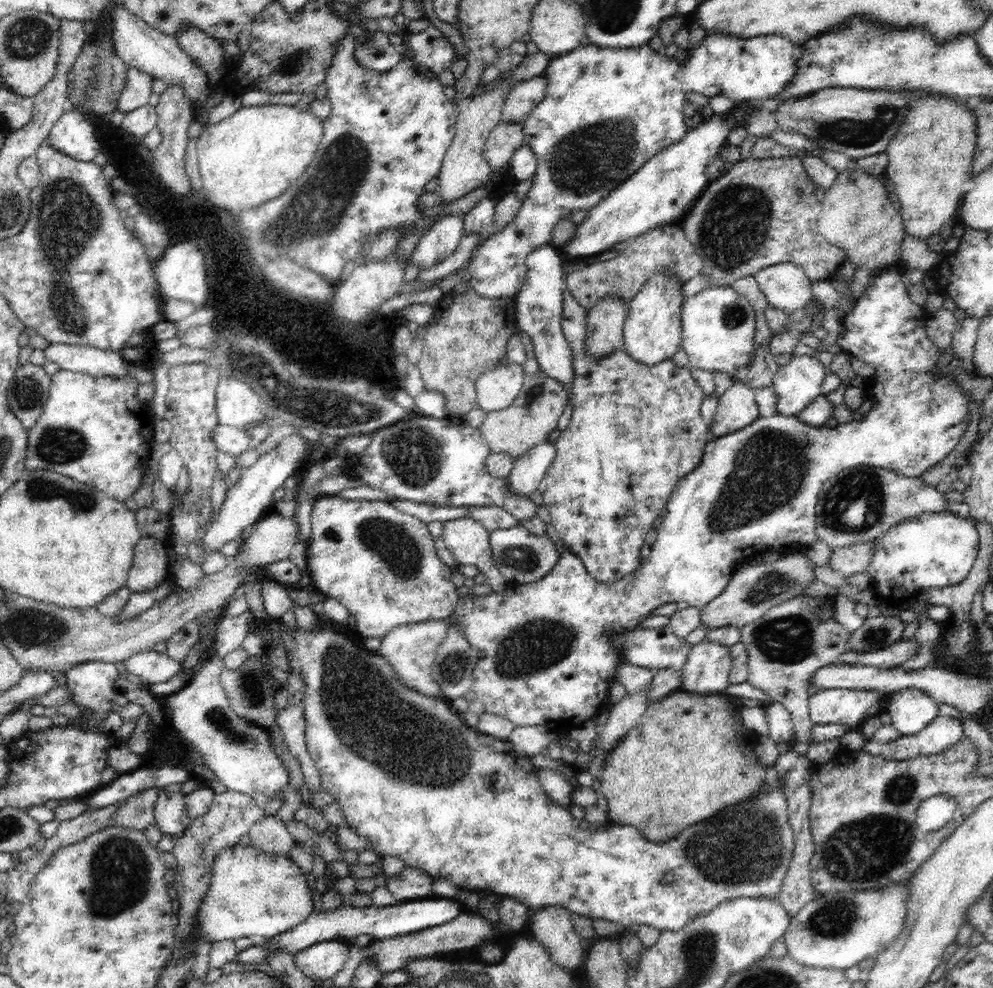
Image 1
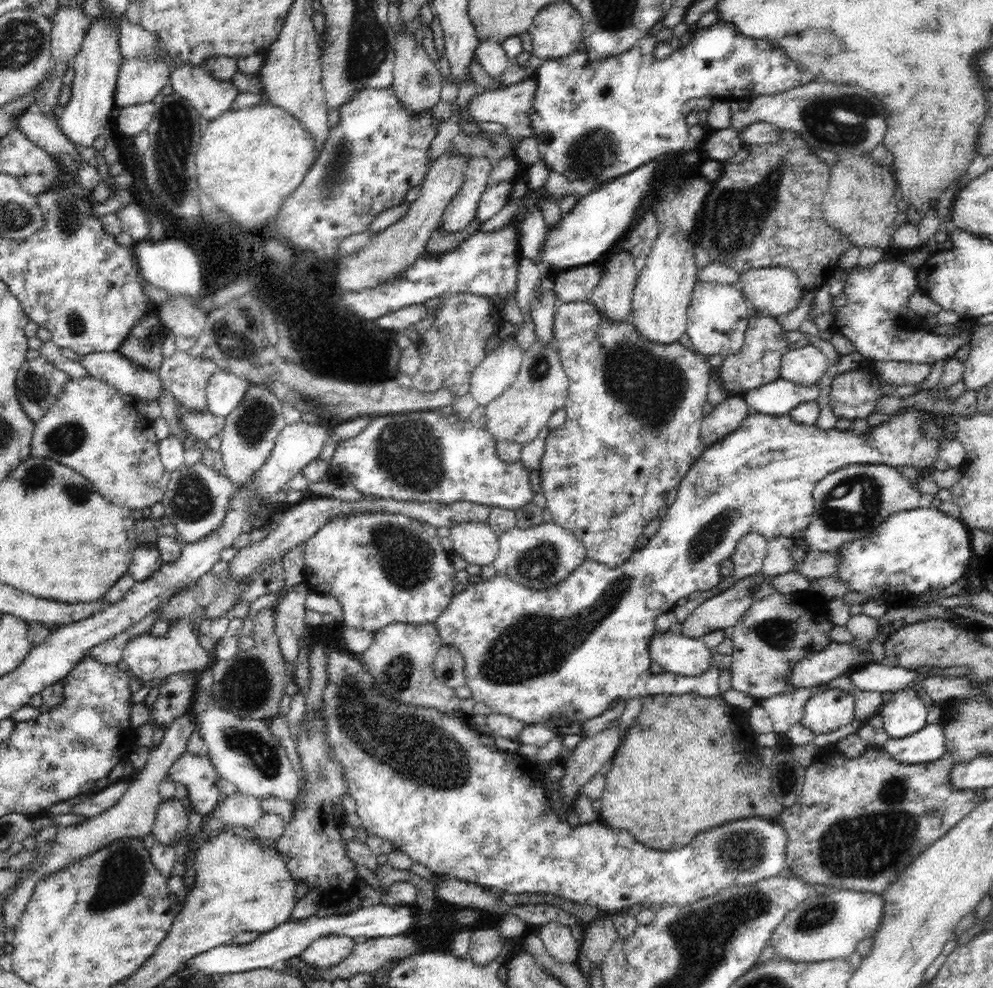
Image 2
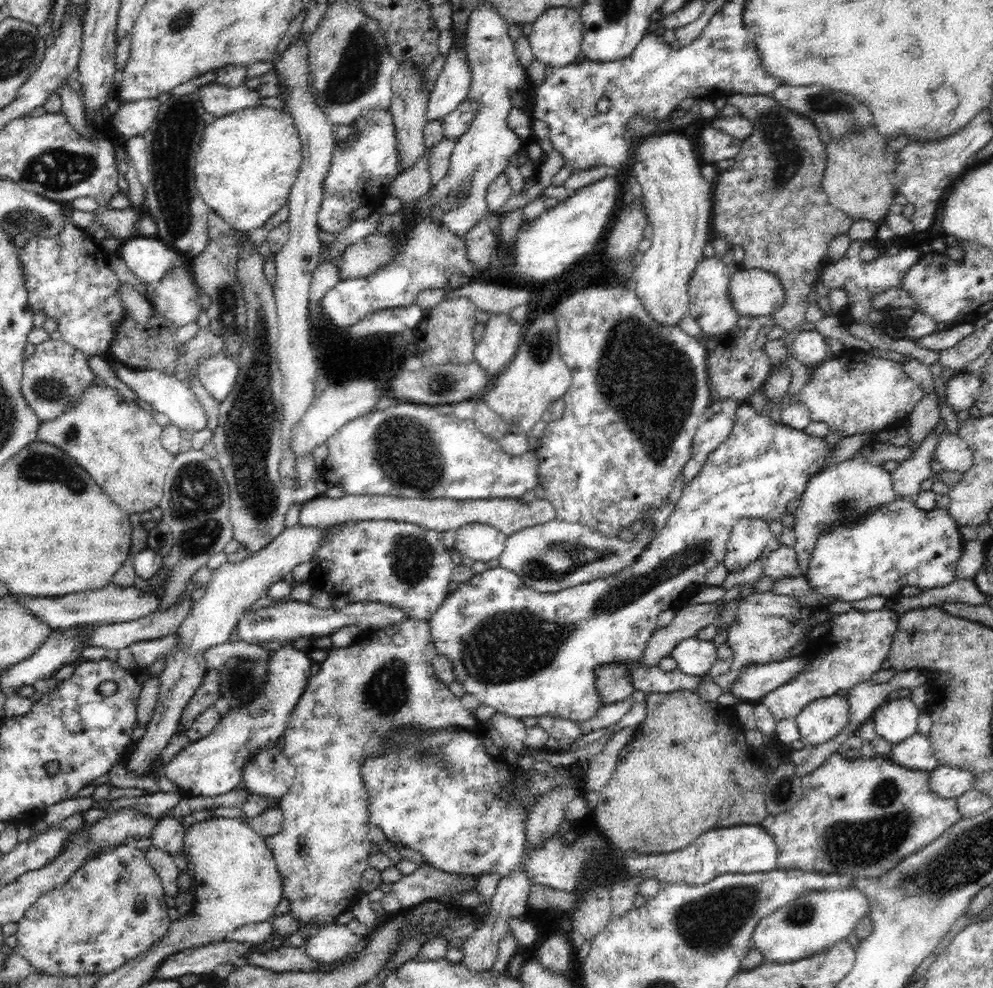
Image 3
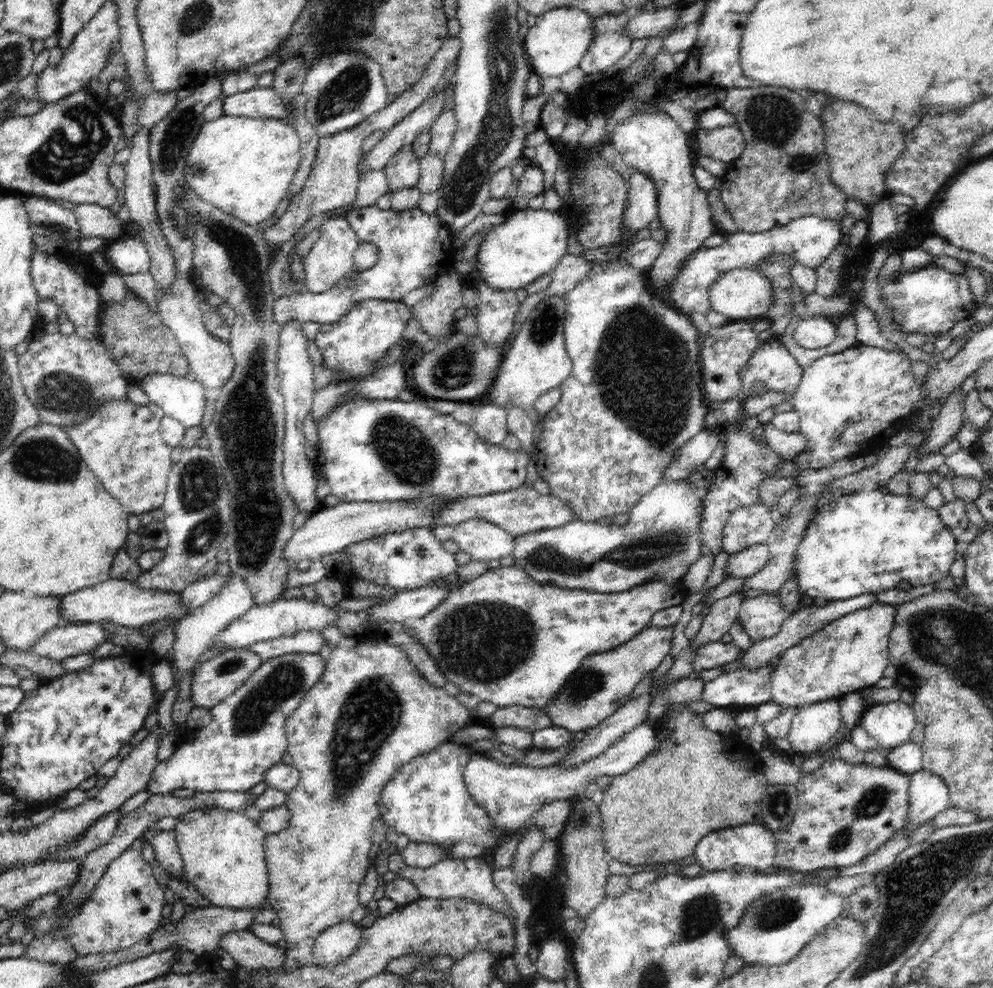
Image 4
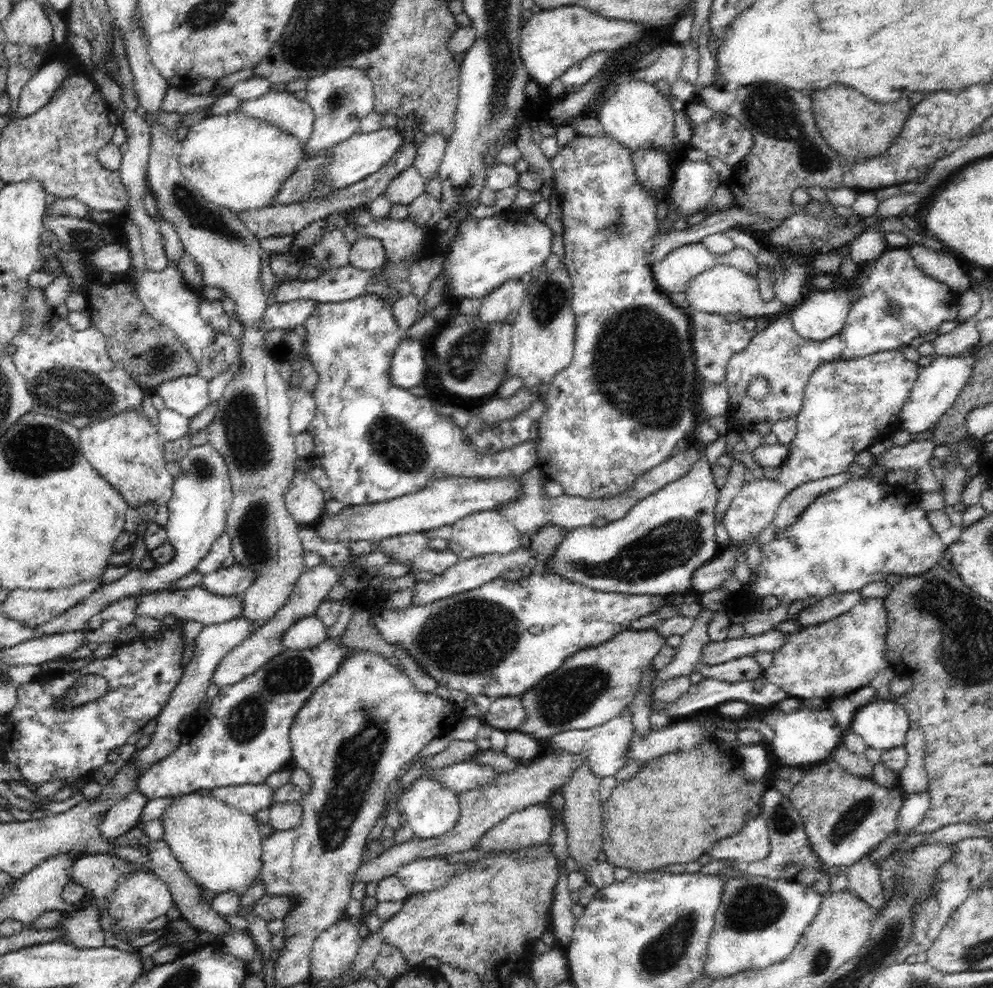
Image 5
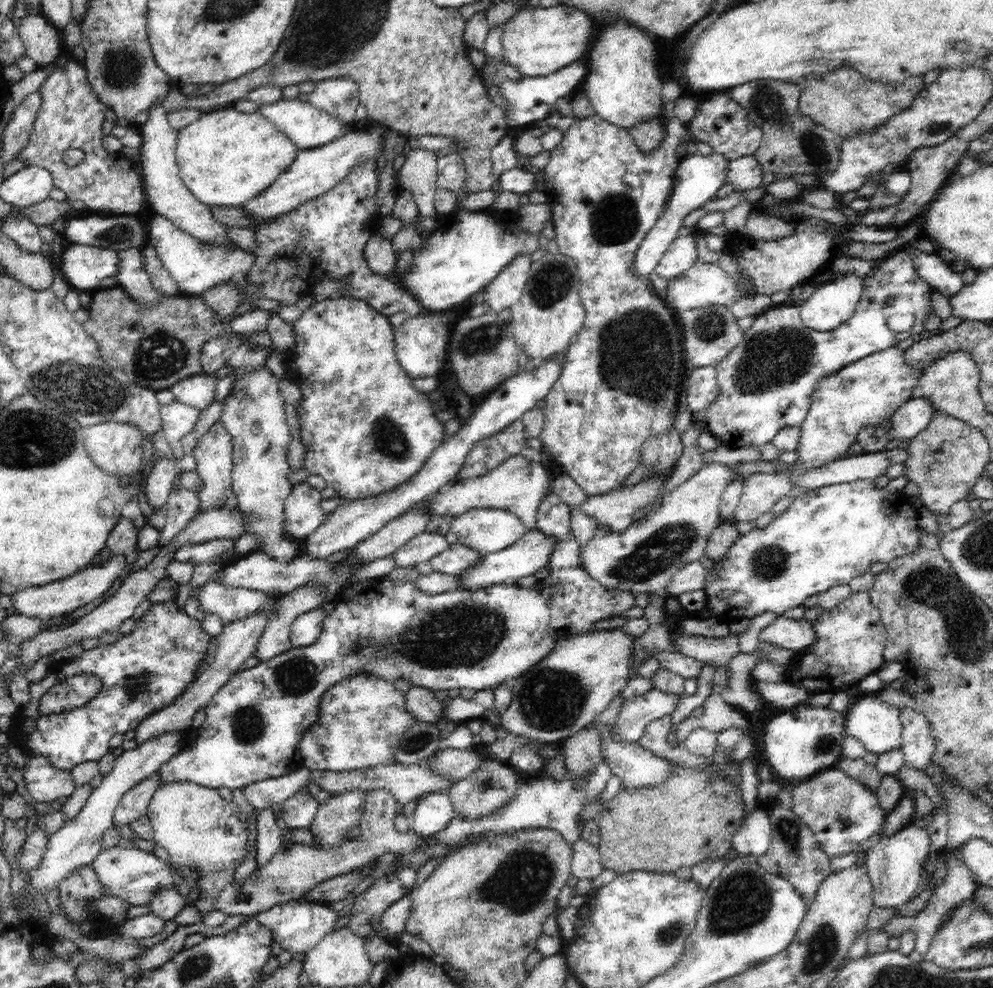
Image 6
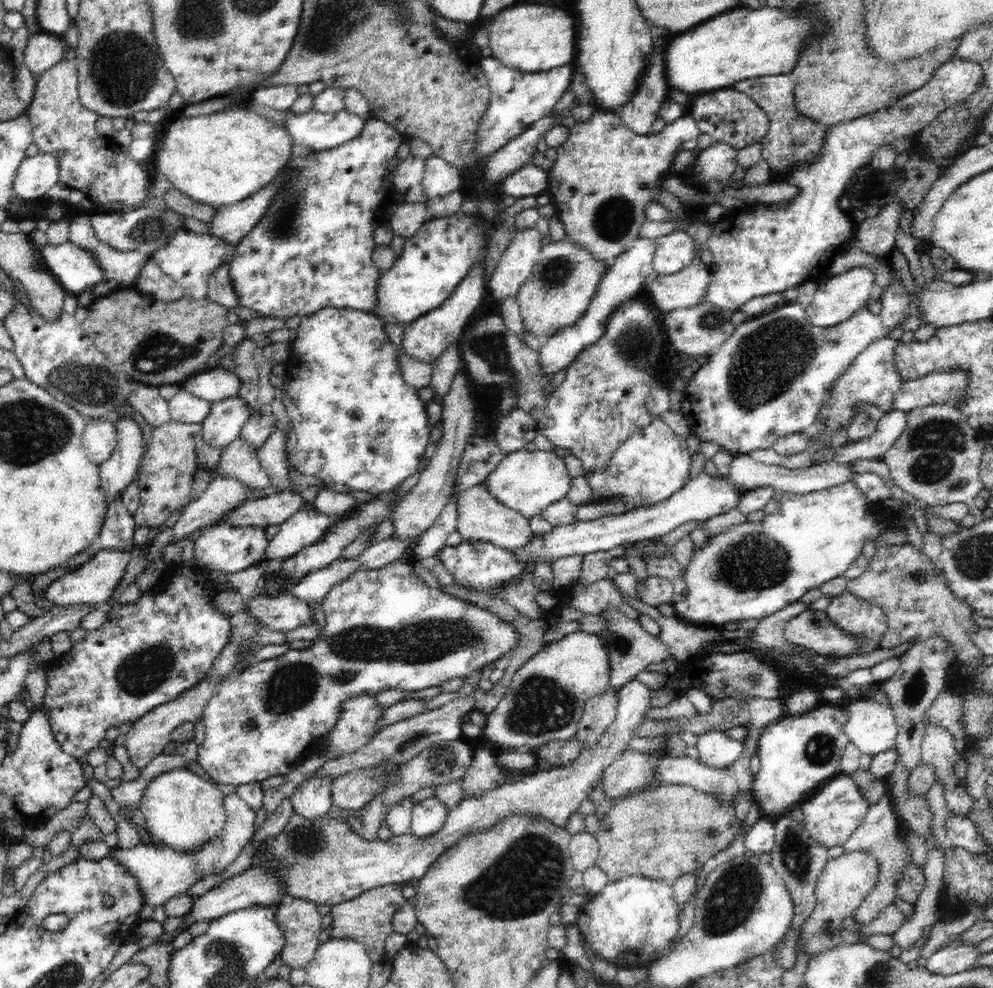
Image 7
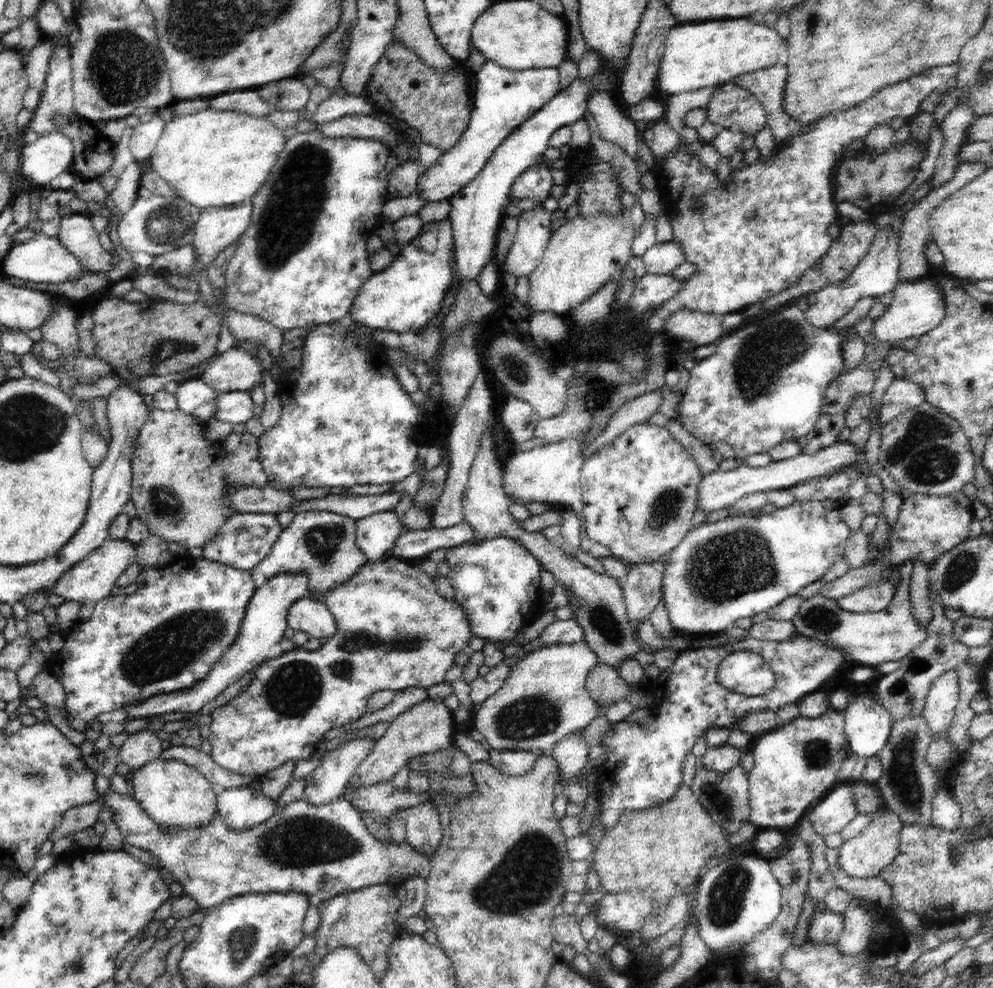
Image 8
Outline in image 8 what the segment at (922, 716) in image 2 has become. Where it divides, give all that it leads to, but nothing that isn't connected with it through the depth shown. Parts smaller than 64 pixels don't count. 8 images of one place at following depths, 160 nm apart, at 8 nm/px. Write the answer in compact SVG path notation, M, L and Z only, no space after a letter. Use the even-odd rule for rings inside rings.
M860 694L845 706L843 713L844 732L851 752L867 759L886 746L893 718L879 700Z

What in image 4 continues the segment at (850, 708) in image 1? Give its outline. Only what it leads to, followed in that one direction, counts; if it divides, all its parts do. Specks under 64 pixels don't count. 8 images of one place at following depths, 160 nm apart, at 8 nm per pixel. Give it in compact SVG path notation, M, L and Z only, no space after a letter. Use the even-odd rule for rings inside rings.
M837 699L798 707L786 738L798 754L812 753L826 744L842 724Z

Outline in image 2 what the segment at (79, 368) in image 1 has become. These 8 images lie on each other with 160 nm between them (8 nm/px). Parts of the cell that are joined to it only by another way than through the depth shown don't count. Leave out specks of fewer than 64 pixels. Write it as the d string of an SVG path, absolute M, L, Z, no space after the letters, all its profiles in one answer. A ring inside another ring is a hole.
M99 352L78 355L79 363L90 377L115 386L121 393L130 394L135 400L157 401L161 387L157 372L134 365L116 352Z

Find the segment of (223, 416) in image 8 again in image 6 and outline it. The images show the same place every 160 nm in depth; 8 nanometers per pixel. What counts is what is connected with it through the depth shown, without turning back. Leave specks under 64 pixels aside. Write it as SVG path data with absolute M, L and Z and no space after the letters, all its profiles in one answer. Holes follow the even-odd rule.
M219 418L210 428L211 430L208 430L208 433L200 438L198 445L191 452L195 460L195 471L203 482L195 492L197 497L201 498L196 514L200 514L204 510L212 510L212 508L222 508L225 506L227 498L233 496L233 484L231 483L231 470L233 467L232 437L224 431Z

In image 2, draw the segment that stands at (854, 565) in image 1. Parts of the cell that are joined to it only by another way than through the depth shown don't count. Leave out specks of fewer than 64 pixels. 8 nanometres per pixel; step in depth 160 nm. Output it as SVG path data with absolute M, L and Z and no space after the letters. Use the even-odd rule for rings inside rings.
M833 551L806 552L802 562L792 564L792 572L800 572L809 580L836 577L840 568L840 553Z

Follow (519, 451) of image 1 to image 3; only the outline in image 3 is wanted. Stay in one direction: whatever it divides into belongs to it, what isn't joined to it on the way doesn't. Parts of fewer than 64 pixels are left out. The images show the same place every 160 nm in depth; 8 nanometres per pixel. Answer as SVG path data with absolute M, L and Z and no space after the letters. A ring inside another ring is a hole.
M552 308L546 309L527 326L524 342L520 344L512 363L496 378L491 390L483 396L483 401L501 416L507 432L530 437L536 422L542 419L544 411L554 400L562 398L572 385L572 372L562 361L559 351L558 322Z

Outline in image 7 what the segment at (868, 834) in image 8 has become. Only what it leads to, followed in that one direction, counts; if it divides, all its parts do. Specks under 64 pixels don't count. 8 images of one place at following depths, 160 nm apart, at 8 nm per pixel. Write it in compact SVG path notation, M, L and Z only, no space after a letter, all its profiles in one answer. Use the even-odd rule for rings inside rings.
M846 851L840 858L829 859L818 877L815 886L816 906L810 917L804 922L797 936L795 952L806 952L808 958L843 944L839 930L844 928L844 920L855 916L862 900L876 886L879 864L876 859L880 854L868 851Z

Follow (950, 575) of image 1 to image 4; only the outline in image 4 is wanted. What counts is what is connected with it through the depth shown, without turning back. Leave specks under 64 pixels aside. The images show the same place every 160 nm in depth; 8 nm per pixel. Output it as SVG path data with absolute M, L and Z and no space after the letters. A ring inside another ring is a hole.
M875 489L844 494L826 504L814 520L808 521L798 550L794 554L791 576L797 576L802 598L825 598L827 601L848 600L856 596L876 595L896 588L906 580L912 587L939 582L948 575L957 554L957 539L944 523L938 510L911 495L882 494Z

